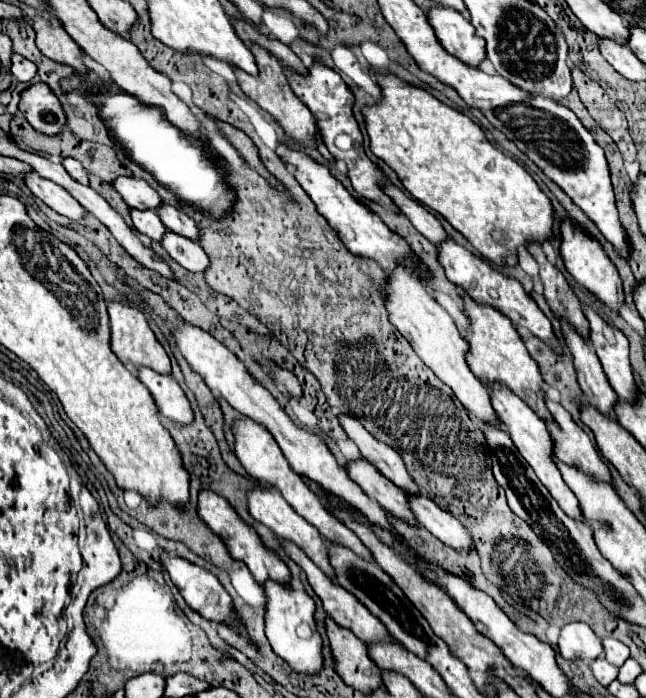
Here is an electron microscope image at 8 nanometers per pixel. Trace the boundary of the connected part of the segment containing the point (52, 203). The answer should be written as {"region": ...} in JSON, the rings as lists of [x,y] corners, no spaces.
{"region":[[[29,173],[25,175],[25,185],[31,189],[31,193],[41,199],[47,207],[51,207],[53,211],[57,211],[59,215],[71,219],[71,221],[81,221],[87,211],[85,207],[73,199],[73,195],[69,195],[63,187],[59,187],[53,181],[43,179],[39,173]]]}

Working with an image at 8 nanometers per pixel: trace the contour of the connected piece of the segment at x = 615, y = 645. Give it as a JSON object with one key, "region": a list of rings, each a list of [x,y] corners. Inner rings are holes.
{"region":[[[605,639],[603,647],[605,647],[605,659],[615,667],[621,667],[629,659],[629,649],[617,639]]]}

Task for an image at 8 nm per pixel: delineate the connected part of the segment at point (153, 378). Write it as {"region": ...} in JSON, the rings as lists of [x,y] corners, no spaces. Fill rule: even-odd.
{"region":[[[139,367],[137,377],[153,395],[153,401],[163,417],[169,417],[177,423],[191,423],[193,411],[189,407],[189,401],[171,375],[151,371],[149,367]]]}

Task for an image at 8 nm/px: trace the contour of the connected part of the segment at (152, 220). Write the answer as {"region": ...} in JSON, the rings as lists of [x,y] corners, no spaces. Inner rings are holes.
{"region":[[[131,209],[131,219],[133,219],[133,225],[139,233],[147,235],[149,239],[161,243],[163,235],[167,233],[167,227],[161,223],[161,219],[157,217],[155,211],[135,211]]]}

